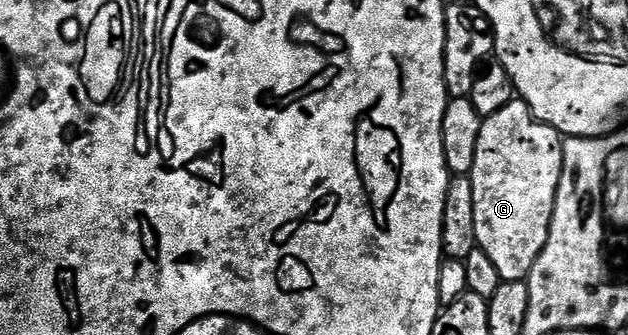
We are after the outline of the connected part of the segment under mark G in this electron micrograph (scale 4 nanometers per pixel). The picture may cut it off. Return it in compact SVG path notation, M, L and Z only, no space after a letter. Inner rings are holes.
M514 98L503 110L484 117L471 173L475 190L477 246L495 262L502 281L525 280L549 237L553 207L563 170L563 137L536 120L528 104Z

